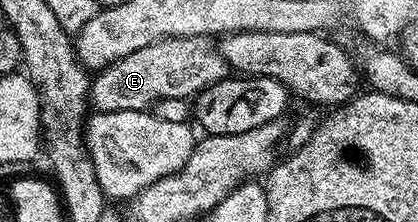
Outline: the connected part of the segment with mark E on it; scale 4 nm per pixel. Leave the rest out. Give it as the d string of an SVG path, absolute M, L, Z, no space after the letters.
M189 36L189 37L167 37L165 39L159 39L155 41L153 44L149 44L145 47L141 47L141 49L137 49L137 51L133 51L133 53L121 58L120 60L110 64L103 70L100 70L93 78L91 83L91 95L89 98L90 104L98 111L102 113L107 112L117 112L117 111L125 111L125 110L139 110L144 111L152 108L157 101L161 99L175 99L175 98L183 98L183 99L191 99L195 96L198 96L203 92L204 89L207 89L215 82L219 82L226 78L231 71L229 64L224 61L220 50L215 46L213 47L212 43L214 43L208 36Z

